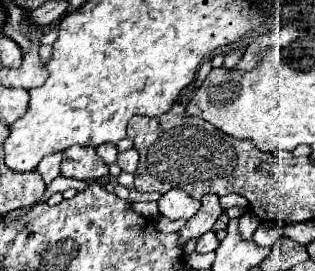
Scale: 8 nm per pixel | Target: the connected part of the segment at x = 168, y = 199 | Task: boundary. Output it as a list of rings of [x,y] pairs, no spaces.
[[[170,189],[158,199],[160,215],[168,219],[190,219],[200,209],[200,201],[192,199],[182,189]]]

